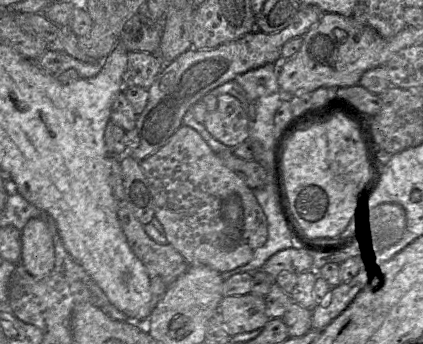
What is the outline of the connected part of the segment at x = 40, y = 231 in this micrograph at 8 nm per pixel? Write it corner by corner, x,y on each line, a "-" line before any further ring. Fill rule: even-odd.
37,218
30,219
21,232
20,264
37,279
47,277
54,268
55,246
47,224

